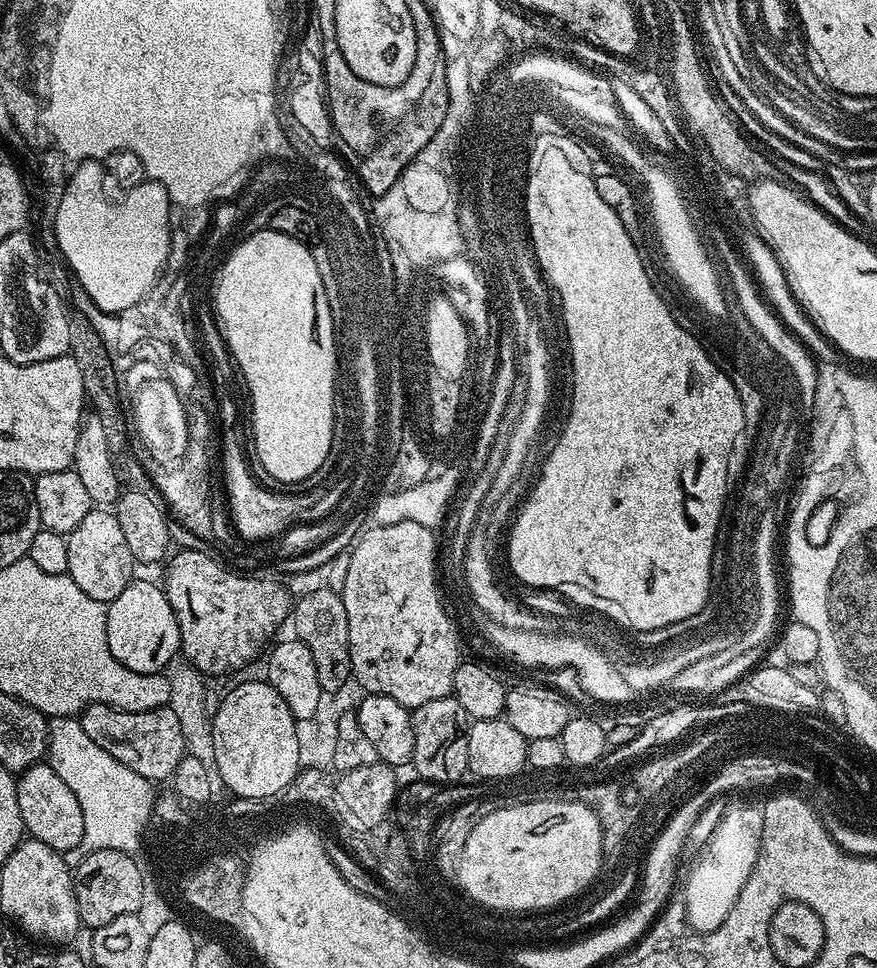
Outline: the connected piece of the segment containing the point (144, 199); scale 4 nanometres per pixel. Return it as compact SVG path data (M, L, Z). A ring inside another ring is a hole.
M88 164L88 168L74 168L67 177L65 192L56 216L56 236L60 247L60 256L68 259L74 275L80 279L88 296L104 312L127 313L127 304L135 301L137 296L147 297L150 293L148 284L156 280L158 266L164 258L164 192L160 188L139 188L128 196L124 204L104 204L105 197L100 192L103 182L96 166Z

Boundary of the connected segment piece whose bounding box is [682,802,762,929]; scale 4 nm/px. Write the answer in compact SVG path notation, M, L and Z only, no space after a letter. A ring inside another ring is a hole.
M762 802L744 804L741 808L729 807L718 822L710 842L699 853L696 865L682 888L682 908L689 928L722 926L726 914L738 906L738 886L742 884L752 858L760 848L762 838Z

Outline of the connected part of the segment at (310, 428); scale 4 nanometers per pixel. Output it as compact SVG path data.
M256 232L256 240L248 240L248 244L244 244L244 247L240 248L235 256L232 256L232 261L228 263L228 267L224 268L224 274L220 280L220 320L218 324L222 329L224 343L230 353L231 359L233 361L236 359L235 367L242 374L246 374L248 380L252 380L252 396L250 399L256 403L256 436L260 436L260 457L262 457L259 464L268 464L268 468L272 468L271 479L281 477L283 477L284 480L295 479L296 477L304 476L304 472L317 470L318 466L320 466L320 460L324 458L325 452L329 451L330 442L335 435L333 426L331 425L332 415L334 415L334 401L332 395L332 337L328 308L327 304L324 304L324 292L320 292L320 276L316 276L316 268L312 268L312 260L308 260L308 252L304 252L304 248L300 248L300 244L292 244L292 240L284 240L284 236L260 236Z

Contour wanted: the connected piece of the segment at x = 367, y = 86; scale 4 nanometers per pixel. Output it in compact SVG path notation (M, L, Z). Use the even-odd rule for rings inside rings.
M326 29L326 41L322 47L323 78L328 94L328 113L332 115L333 129L339 130L339 143L343 147L345 144L352 152L367 154L377 147L376 127L383 120L400 120L403 116L408 114L410 116L416 106L429 95L438 76L436 63L440 60L440 38L442 36L439 31L416 33L416 66L412 69L411 75L406 77L403 83L397 84L395 88L378 86L374 82L366 82L362 78L358 78L358 74L354 70L350 70L350 66L338 46L338 38L331 40L334 36L335 31ZM344 112L348 115L345 120ZM360 120L368 120L368 124L360 124ZM343 124L344 129L340 132Z

